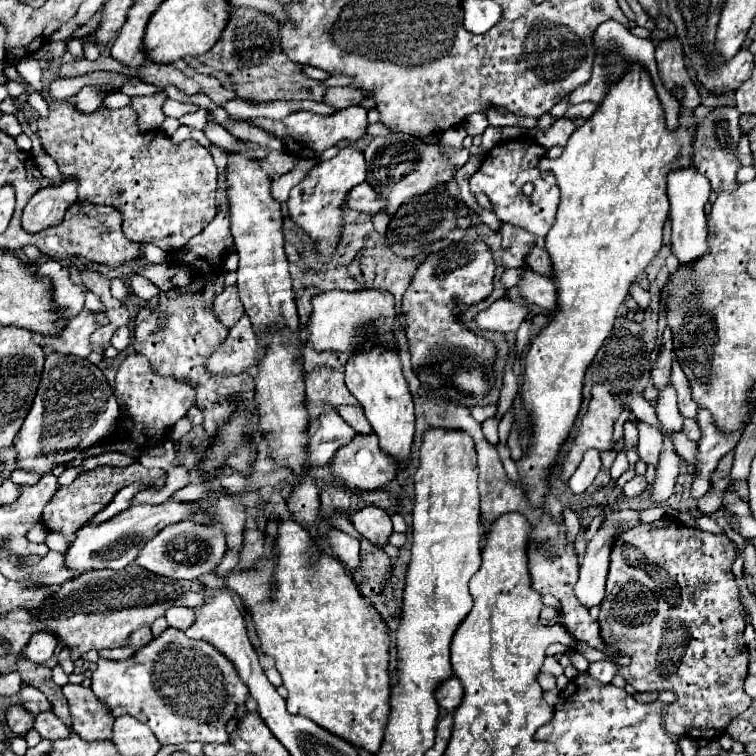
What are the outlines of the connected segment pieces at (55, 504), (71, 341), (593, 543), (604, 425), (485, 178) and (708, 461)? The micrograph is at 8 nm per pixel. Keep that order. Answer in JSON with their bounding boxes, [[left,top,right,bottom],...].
[[42,462,166,536],[40,308,98,358],[574,510,640,608],[564,384,622,480],[470,138,560,236],[690,408,740,500]]

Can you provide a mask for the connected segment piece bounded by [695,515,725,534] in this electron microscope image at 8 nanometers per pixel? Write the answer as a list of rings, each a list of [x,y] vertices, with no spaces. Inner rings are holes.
[[[702,516],[695,519],[697,527],[712,534],[725,534],[724,530],[709,516]]]

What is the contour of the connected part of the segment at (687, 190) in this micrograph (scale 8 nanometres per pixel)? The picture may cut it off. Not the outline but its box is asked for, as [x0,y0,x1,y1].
[668,164,710,264]

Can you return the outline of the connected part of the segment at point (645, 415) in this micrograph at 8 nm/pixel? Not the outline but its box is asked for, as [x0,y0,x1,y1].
[630,396,664,432]

